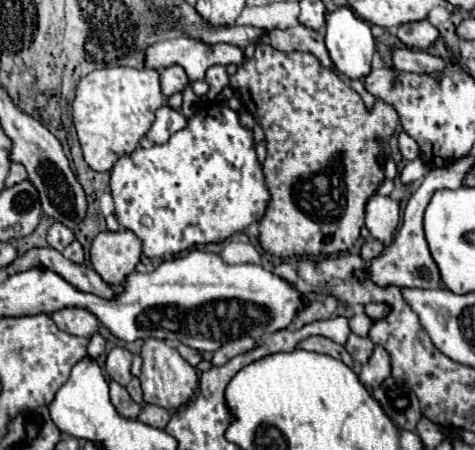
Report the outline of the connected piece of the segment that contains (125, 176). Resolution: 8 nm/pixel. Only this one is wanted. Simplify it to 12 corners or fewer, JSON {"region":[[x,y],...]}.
{"region":[[227,104],[111,170],[149,258],[219,244],[271,194]]}

